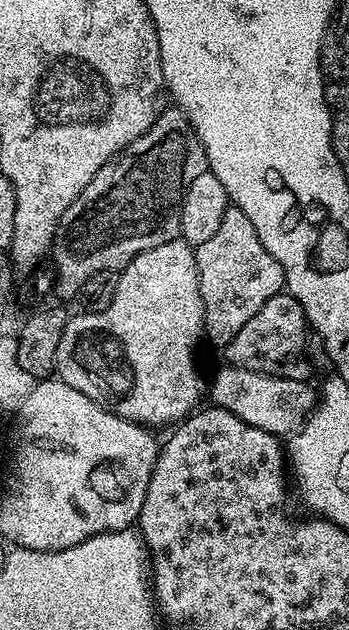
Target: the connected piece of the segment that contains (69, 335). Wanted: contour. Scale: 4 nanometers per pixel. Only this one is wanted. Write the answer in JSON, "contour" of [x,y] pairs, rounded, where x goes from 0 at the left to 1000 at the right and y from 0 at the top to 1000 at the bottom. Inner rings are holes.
{"contour":[[[524,381],[453,387],[453,394],[430,394],[395,406],[384,406],[384,413],[372,413],[372,419],[341,430],[341,438],[344,443],[335,448],[332,467],[315,478],[309,489],[295,489],[292,494],[255,490],[244,495],[246,498],[209,497],[198,503],[195,513],[189,514],[189,527],[178,527],[178,540],[166,540],[166,565],[160,567],[158,592],[175,606],[201,610],[201,616],[223,616],[223,622],[235,622],[235,629],[258,629],[258,635],[269,635],[292,648],[304,648],[361,667],[427,679],[481,675],[481,678],[490,678],[496,673],[513,671],[519,667],[536,663],[542,657],[553,656],[576,643],[573,630],[582,625],[587,630],[590,625],[590,594],[585,600],[570,578],[562,576],[562,548],[570,546],[573,537],[579,543],[579,532],[585,530],[585,484],[579,483],[573,452],[567,451],[559,395]]]}

